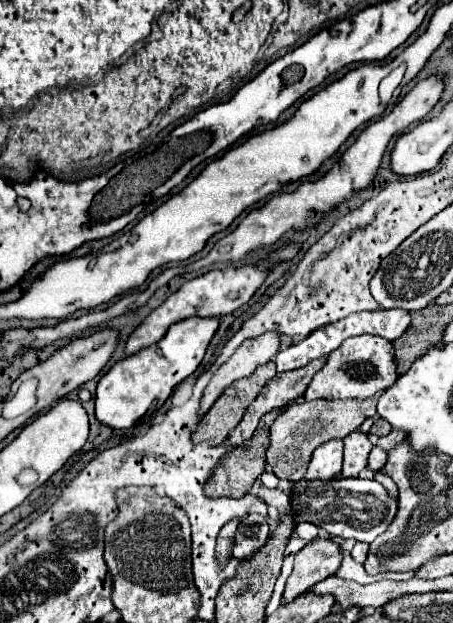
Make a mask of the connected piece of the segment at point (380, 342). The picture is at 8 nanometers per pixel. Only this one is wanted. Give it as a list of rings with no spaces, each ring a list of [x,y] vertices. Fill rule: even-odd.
[[[361,335],[349,337],[343,345],[327,357],[325,367],[313,377],[309,383],[303,399],[367,399],[387,387],[391,387],[397,379],[395,361],[393,361],[393,347],[389,341],[377,335]]]

